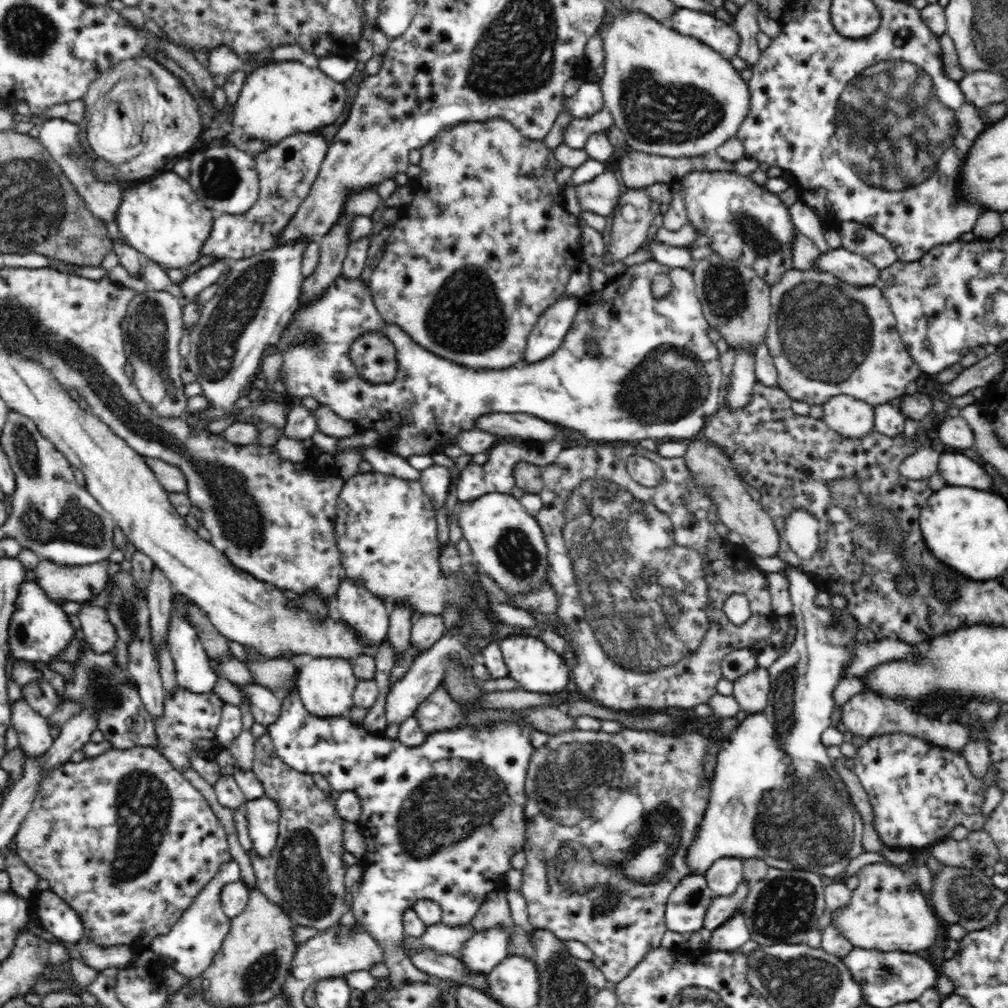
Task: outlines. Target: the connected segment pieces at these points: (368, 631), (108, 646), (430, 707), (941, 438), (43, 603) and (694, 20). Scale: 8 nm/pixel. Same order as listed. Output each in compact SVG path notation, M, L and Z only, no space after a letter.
M343 577L338 585L336 608L340 621L366 646L378 646L387 638L390 608L366 589L364 583Z
M93 601L81 603L78 618L81 622L85 641L96 653L114 650L117 645L117 634L114 626L108 620L107 612Z
M442 682L439 687L415 710L414 717L422 731L430 734L436 731L453 729L466 720L466 707L450 697Z
M950 416L942 422L940 426L936 426L932 431L932 435L937 446L940 447L951 447L956 450L965 450L972 446L975 446L975 435L972 428L962 416Z
M24 581L19 586L15 609L8 625L8 646L15 659L30 663L40 662L48 665L56 662L59 652L64 650L74 638L75 628L71 625L69 615L58 603L54 603L46 591L36 581Z
M678 7L668 20L668 24L680 34L690 35L716 50L724 59L738 56L740 36L737 30L711 14Z

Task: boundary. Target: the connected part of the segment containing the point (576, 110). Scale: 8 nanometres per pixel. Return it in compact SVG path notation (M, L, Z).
M584 79L577 92L563 101L563 107L574 119L586 118L605 108L602 91L598 82Z

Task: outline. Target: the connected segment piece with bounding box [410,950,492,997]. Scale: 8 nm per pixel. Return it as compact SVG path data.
M416 950L410 954L410 960L418 970L428 973L432 978L453 980L457 984L481 989L486 996L492 996L487 974L470 971L462 959L454 958L450 954L438 954L433 950Z

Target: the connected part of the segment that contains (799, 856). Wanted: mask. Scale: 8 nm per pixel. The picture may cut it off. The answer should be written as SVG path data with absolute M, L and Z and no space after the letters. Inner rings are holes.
M788 564L785 571L782 572L786 580L789 582L789 592L791 601L793 602L792 621L795 628L795 637L791 645L777 658L777 660L768 668L771 689L770 697L766 708L759 713L748 714L736 728L728 734L720 746L719 753L717 754L717 763L713 770L711 780L710 798L708 798L708 808L698 826L698 834L692 840L690 848L686 850L686 860L689 867L690 876L705 876L706 870L710 870L710 866L722 857L736 857L742 859L758 857L763 862L768 864L768 867L774 867L778 870L791 872L792 870L807 871L816 873L826 881L833 881L834 879L841 879L846 872L846 867L849 865L852 858L858 858L860 854L864 854L865 850L862 847L862 836L864 834L864 823L862 823L862 815L856 810L855 804L850 800L850 793L845 787L844 781L836 772L833 761L828 757L827 747L820 741L820 735L830 725L830 716L832 710L836 706L834 704L834 697L832 692L836 690L836 685L842 678L849 677L848 670L851 661L854 658L854 650L856 650L856 642L862 639L861 624L858 619L850 612L849 607L839 609L833 612L833 609L828 607L820 607L814 603L814 596L817 594L816 583L814 583L809 574L801 571L800 568L796 569Z

